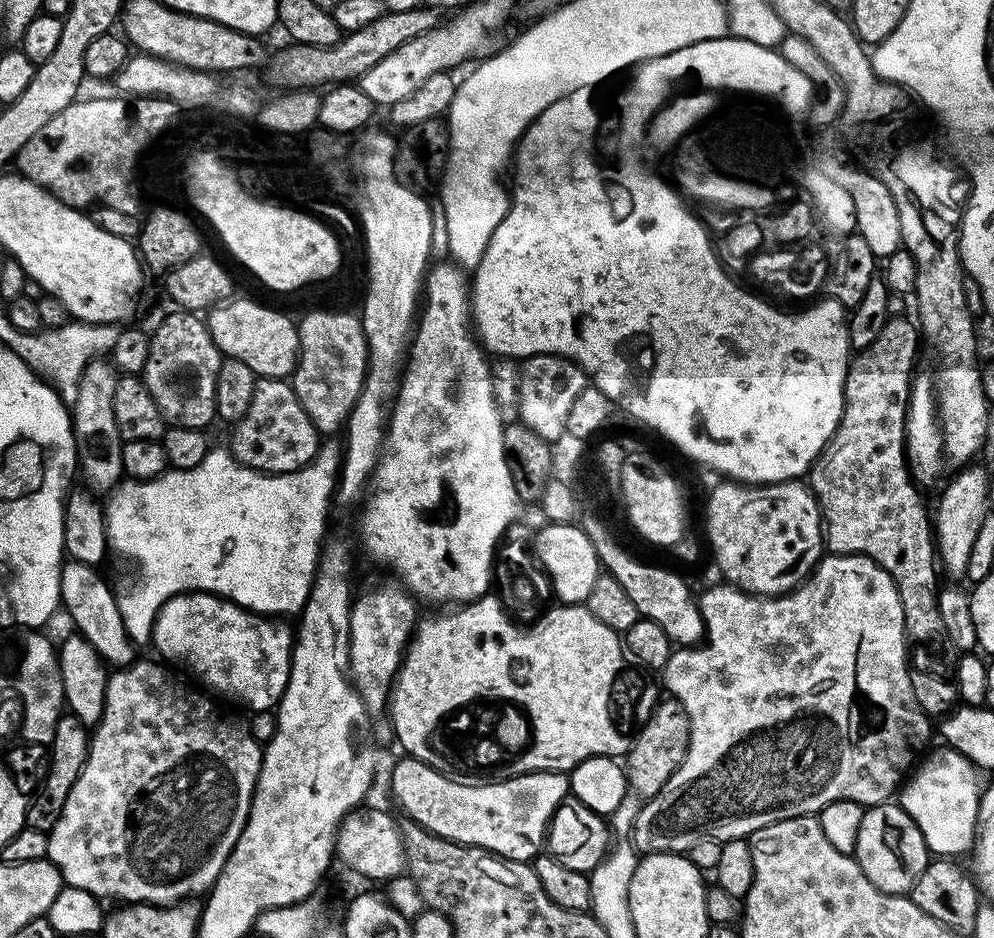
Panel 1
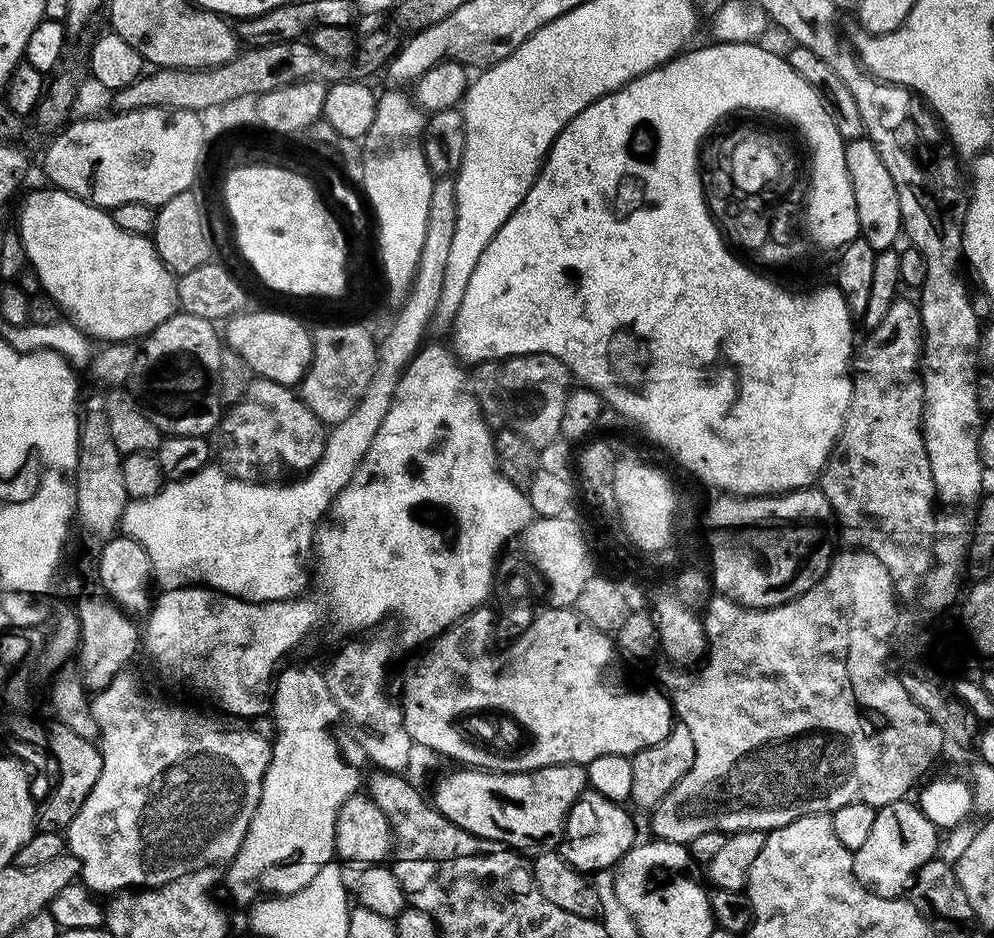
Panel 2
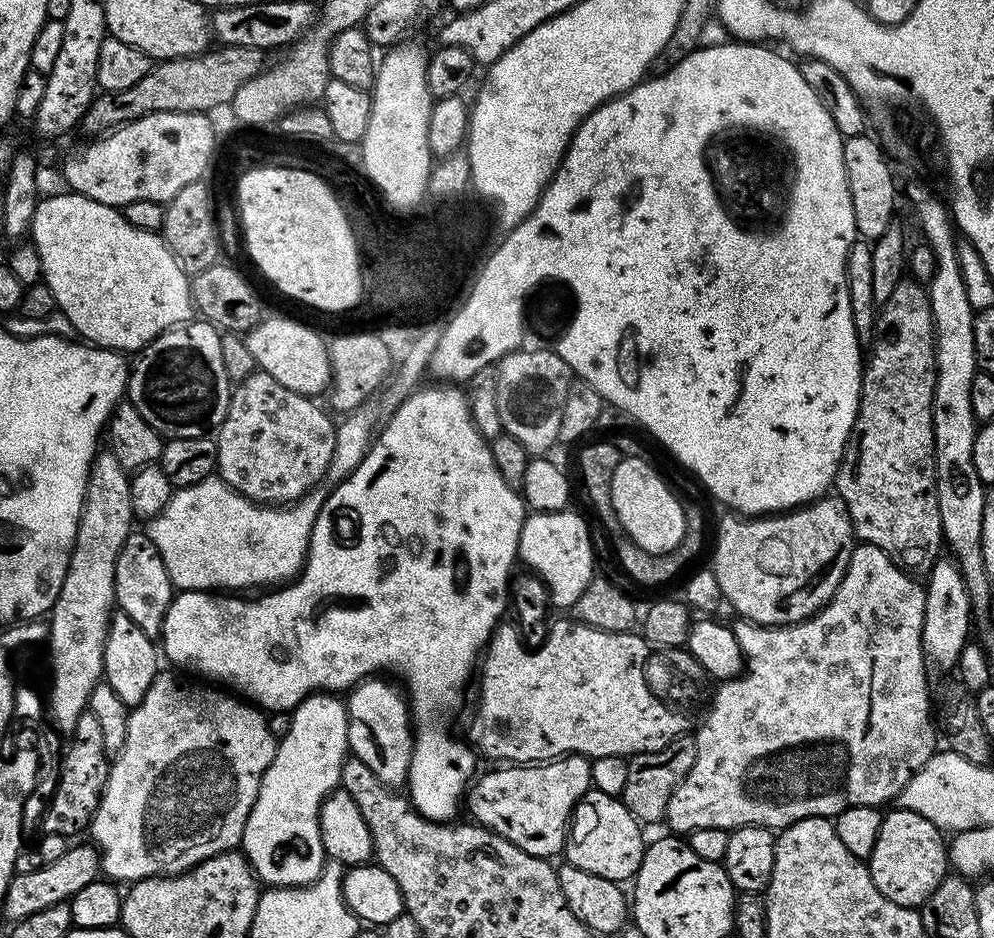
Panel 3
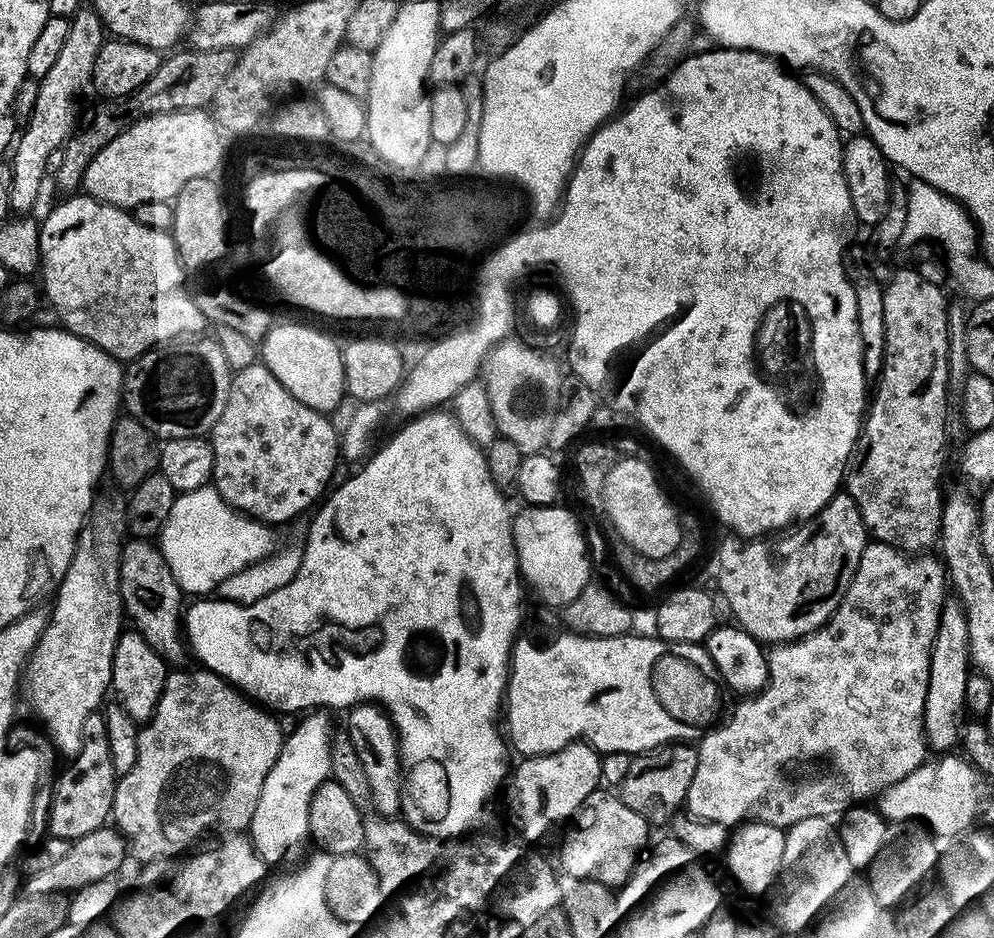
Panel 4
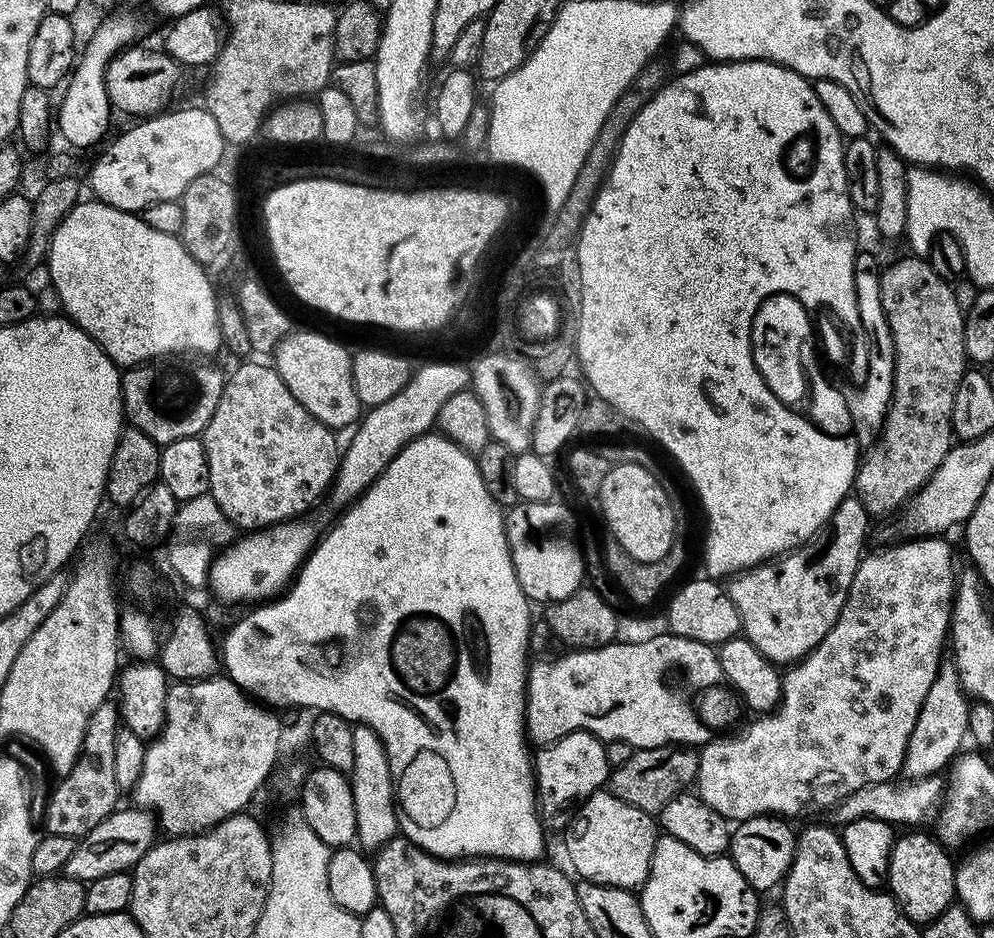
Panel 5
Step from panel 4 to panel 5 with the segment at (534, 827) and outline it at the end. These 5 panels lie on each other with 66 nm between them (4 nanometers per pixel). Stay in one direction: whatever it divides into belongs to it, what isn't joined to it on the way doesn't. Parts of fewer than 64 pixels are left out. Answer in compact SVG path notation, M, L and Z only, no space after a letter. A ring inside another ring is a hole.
M568 732L559 740L543 745L534 756L536 790L541 805L564 808L581 802L601 791L609 783L610 765L606 758L606 744L592 732Z

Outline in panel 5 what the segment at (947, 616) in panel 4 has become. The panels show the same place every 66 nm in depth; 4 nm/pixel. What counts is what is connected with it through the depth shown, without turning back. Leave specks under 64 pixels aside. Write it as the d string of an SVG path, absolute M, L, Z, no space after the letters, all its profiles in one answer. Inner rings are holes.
M941 663L938 674L922 702L922 710L914 722L914 730L908 739L902 769L905 781L924 780L927 776L943 773L953 759L961 755L965 747L964 740L966 742L966 737L969 735L969 705L969 697L960 686L960 675L956 672L955 663Z

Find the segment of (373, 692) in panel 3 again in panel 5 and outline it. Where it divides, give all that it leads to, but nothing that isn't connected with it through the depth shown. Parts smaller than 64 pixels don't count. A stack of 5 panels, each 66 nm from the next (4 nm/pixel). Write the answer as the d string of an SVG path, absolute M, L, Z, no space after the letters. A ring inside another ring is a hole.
M356 724L352 729L354 766L350 773L354 810L356 811L356 840L361 849L379 850L386 842L397 839L400 826L396 802L396 781L390 770L388 755L378 734L368 724Z

